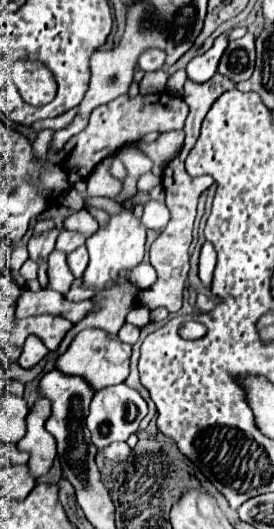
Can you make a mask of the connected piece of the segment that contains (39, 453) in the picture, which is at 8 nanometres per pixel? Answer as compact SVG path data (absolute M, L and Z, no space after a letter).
M41 397L31 407L31 413L27 417L27 433L17 443L21 451L27 451L31 455L29 469L35 477L41 477L49 471L57 451L55 451L55 439L45 429L45 421L51 415L51 401L47 397Z

